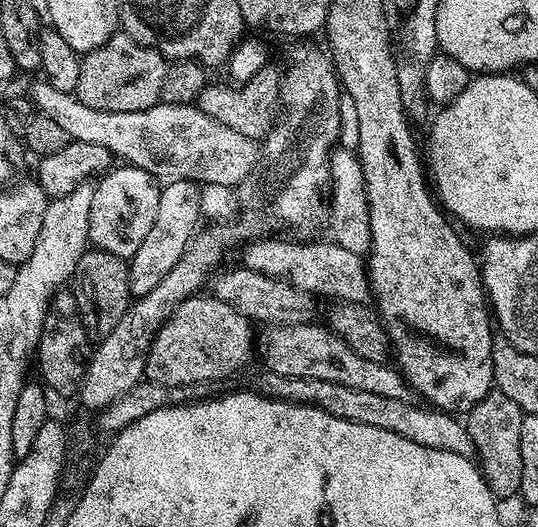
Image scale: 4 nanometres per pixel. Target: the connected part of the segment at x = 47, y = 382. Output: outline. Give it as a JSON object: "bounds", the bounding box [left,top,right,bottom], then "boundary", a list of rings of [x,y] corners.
{"bounds":[34,288,90,395],"boundary":[[[68,288],[59,290],[48,306],[46,320],[42,324],[42,336],[36,345],[34,355],[35,361],[37,363],[40,361],[39,377],[43,385],[53,395],[54,393],[75,395],[84,383],[89,357],[90,339],[82,324],[82,316],[78,312],[76,295]]]}

